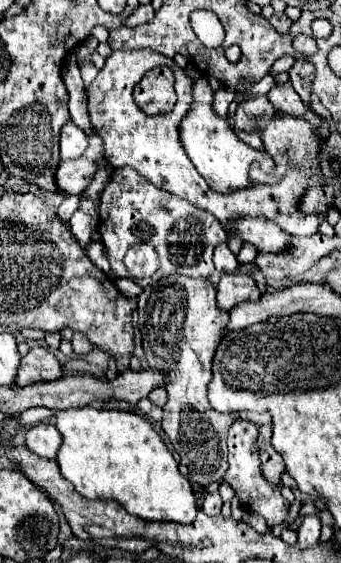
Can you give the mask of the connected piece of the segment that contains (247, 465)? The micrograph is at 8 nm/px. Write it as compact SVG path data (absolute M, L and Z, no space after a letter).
M237 419L233 421L231 429L229 429L229 437L227 437L227 447L229 447L229 469L223 475L223 481L229 483L243 509L249 513L257 513L261 517L265 517L267 525L279 525L285 521L289 505L285 503L285 499L277 493L277 489L273 489L263 477L261 477L261 467L259 467L259 449L257 449L257 427L255 423L247 421L247 419Z

